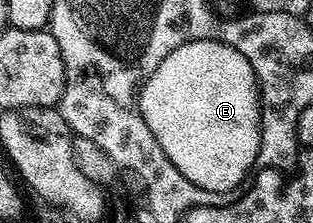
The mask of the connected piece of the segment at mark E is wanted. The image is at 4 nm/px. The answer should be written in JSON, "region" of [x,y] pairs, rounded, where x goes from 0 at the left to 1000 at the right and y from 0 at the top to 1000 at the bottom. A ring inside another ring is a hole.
{"region":[[[620,175],[553,220],[441,408],[447,511],[508,655],[578,785],[655,857],[709,870],[757,852],[789,771],[821,731],[834,641],[834,466],[808,439],[808,368],[796,296],[757,260],[744,220],[668,175]]]}

